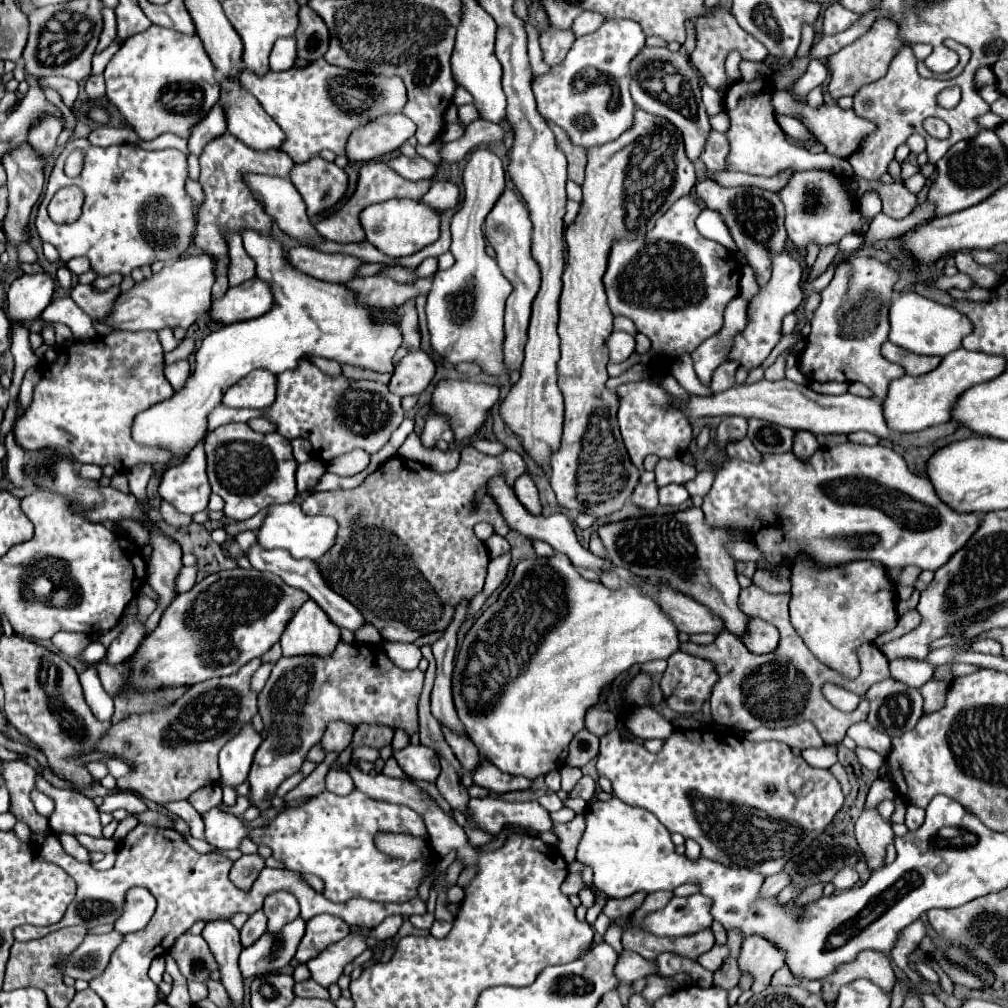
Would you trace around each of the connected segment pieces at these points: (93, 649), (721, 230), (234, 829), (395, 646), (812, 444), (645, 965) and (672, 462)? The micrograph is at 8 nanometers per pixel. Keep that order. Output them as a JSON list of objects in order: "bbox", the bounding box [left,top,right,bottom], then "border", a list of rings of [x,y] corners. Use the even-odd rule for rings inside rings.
[{"bbox":[80,641,106,663],"border":[[[94,641],[83,650],[80,658],[86,662],[97,663],[105,657],[106,651],[106,647],[104,647],[99,641]]]},{"bbox":[696,209,737,252],"border":[[[702,209],[702,213],[696,219],[696,227],[698,227],[698,231],[700,231],[702,237],[720,243],[720,245],[723,245],[730,252],[737,251],[736,244],[732,241],[732,235],[728,233],[728,227],[720,221],[720,215],[716,211]]]},{"bbox":[202,807,246,849],"border":[[[218,807],[202,813],[202,819],[206,841],[218,849],[236,849],[242,837],[246,835],[242,821],[236,815],[224,813]]]},{"bbox":[384,643,422,669],"border":[[[384,643],[384,651],[400,669],[416,669],[422,653],[414,643]]]},{"bbox":[792,431,820,459],"border":[[[796,431],[794,433],[794,447],[792,447],[792,451],[796,453],[796,457],[808,459],[818,447],[820,445],[818,445],[814,433],[808,433],[808,431]]]},{"bbox":[614,949,656,983],"border":[[[624,949],[618,955],[618,961],[614,965],[614,973],[620,983],[634,983],[634,981],[646,977],[648,973],[656,973],[656,965],[642,959],[638,953]]]},{"bbox":[656,457,696,487],"border":[[[672,457],[672,459],[660,459],[656,463],[656,483],[658,487],[670,485],[670,483],[686,483],[696,475],[696,467],[686,465],[682,459]]]}]

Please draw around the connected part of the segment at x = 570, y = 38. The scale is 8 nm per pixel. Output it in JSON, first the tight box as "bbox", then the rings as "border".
{"bbox":[540,29,574,65],"border":[[[546,29],[542,35],[540,35],[540,45],[542,45],[542,51],[544,51],[544,61],[548,65],[558,65],[568,49],[572,47],[574,43],[574,35],[570,29],[566,31],[558,31],[558,29]]]}

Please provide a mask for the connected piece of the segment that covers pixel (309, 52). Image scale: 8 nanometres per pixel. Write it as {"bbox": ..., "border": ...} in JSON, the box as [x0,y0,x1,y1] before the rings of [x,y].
{"bbox":[294,5,328,63],"border":[[[308,5],[300,9],[300,25],[294,33],[294,39],[298,43],[298,55],[308,63],[324,57],[324,53],[328,51],[328,27],[322,17],[318,17],[318,13],[312,11]]]}

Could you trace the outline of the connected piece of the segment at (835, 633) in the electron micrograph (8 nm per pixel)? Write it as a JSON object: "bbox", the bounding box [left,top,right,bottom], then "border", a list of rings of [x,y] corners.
{"bbox":[790,559,898,677],"border":[[[802,559],[792,569],[792,599],[790,619],[808,649],[828,667],[856,677],[856,649],[862,643],[872,643],[880,633],[890,631],[898,623],[894,607],[894,583],[888,579],[882,565],[872,561],[856,561],[842,567],[820,571],[808,559]]]}

